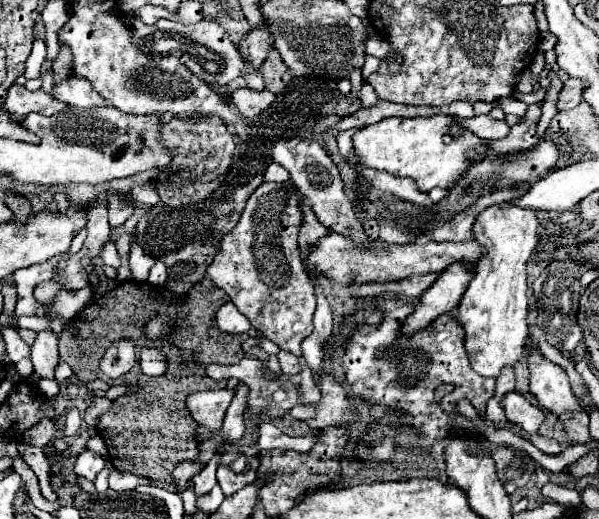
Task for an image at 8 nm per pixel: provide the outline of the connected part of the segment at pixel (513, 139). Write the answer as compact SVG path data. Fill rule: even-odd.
M540 104L528 106L524 120L520 124L512 126L512 130L506 138L490 142L490 154L496 154L496 156L504 154L506 156L506 154L512 154L512 152L516 154L520 150L526 152L526 150L534 148L534 144L538 144L538 138L534 138L534 134L536 134L536 126L538 126L538 120L540 120L540 114L542 114L540 108L542 108Z

